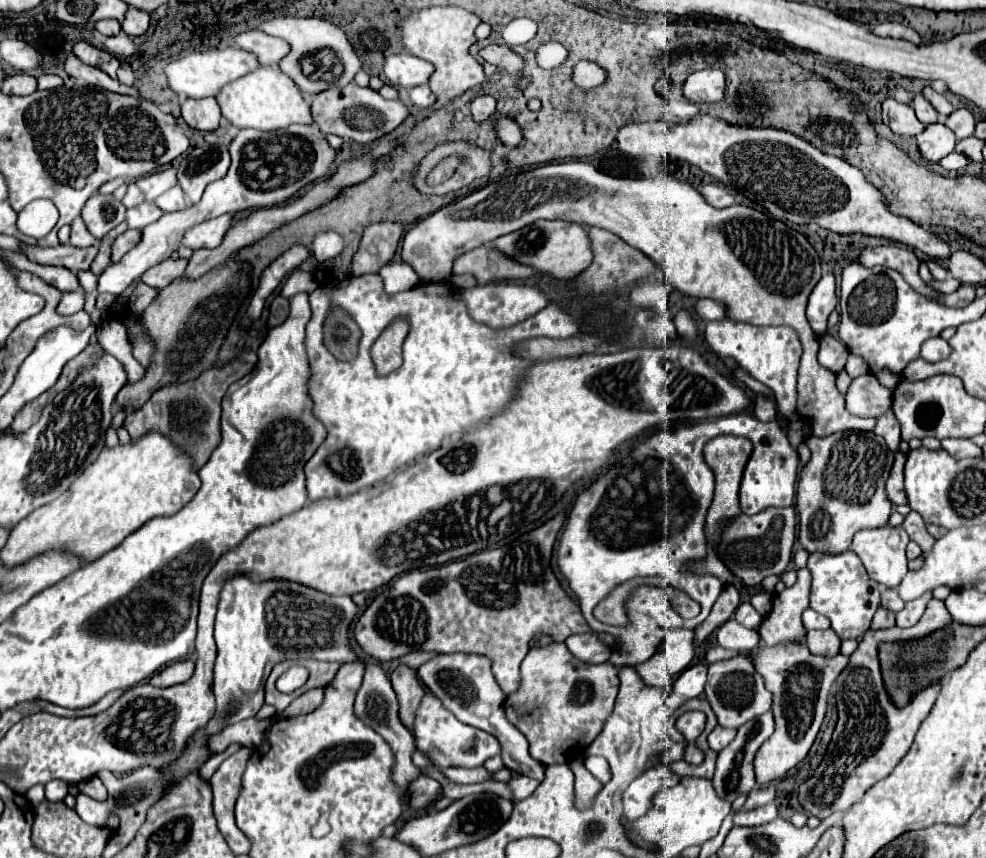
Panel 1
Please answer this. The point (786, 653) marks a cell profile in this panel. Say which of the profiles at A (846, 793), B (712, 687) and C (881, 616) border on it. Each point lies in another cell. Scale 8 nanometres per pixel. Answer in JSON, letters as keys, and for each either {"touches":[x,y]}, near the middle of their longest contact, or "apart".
{"A":{"touches":[839,674]},"B":{"touches":[756,671]},"C":"apart"}

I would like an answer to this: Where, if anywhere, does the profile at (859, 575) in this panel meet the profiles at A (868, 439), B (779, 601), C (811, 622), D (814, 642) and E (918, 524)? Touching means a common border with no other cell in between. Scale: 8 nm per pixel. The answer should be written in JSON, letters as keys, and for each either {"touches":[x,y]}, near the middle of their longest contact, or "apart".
{"A":{"touches":[829,552]},"B":{"touches":[810,585]},"C":{"touches":[821,614]},"D":{"touches":[836,633]},"E":"apart"}

